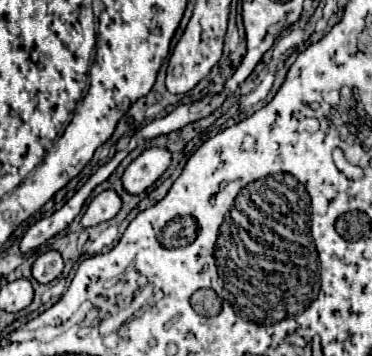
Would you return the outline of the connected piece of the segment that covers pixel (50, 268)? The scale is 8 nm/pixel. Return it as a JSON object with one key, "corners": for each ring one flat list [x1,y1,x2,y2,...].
{"corners":[[48,250,48,252,40,254,40,256,36,258,36,262,32,264,32,276,34,276,38,282,48,284,48,282,52,282,54,278,60,276,62,268,64,268,64,262,62,262,60,252]]}

